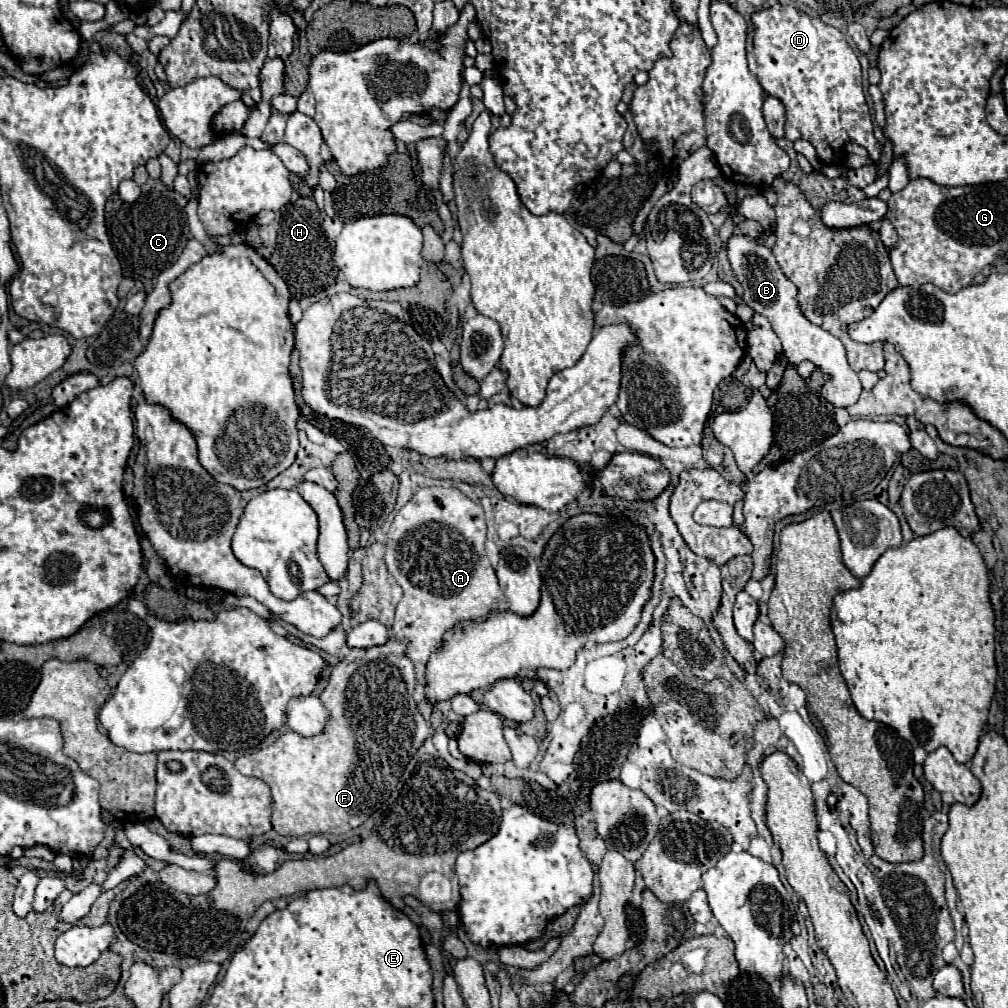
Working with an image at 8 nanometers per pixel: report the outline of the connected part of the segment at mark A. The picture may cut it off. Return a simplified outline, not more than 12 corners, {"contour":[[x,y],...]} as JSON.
{"contour":[[458,488],[396,514],[386,568],[392,638],[424,684],[460,620],[508,610],[486,516]]}

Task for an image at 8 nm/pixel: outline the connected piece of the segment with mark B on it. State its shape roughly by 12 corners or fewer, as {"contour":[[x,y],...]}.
{"contour":[[748,236],[728,240],[746,304],[766,316],[788,364],[830,378],[822,396],[854,406],[862,384],[842,342],[800,314],[796,286]]}

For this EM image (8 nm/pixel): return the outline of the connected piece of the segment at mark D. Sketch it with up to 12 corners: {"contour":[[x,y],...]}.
{"contour":[[784,4],[754,12],[748,66],[786,138],[840,166],[882,144],[844,34]]}

